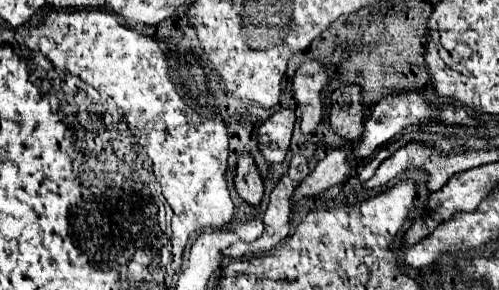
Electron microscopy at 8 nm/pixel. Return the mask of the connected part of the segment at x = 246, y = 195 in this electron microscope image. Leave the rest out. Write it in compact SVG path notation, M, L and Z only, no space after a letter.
M249 154L239 156L237 174L235 174L235 188L237 188L239 196L249 206L259 206L259 202L263 198L263 180L261 180L259 170Z

